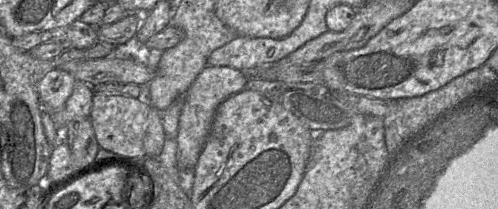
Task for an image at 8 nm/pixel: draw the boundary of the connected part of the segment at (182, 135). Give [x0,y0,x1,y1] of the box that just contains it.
[177,66,248,169]

